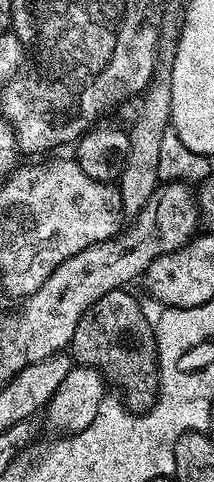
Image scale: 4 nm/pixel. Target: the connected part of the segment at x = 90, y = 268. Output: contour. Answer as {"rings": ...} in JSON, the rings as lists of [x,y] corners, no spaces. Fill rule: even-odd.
{"rings":[[[164,185],[164,207],[160,207],[160,211],[164,211],[164,223],[168,223],[168,227],[164,227],[164,223],[160,223],[160,239],[156,239],[156,243],[148,243],[148,247],[136,247],[136,251],[132,251],[132,255],[124,255],[124,259],[116,259],[116,263],[108,263],[108,255],[96,255],[96,251],[91,247],[86,248],[85,251],[79,251],[77,255],[70,256],[66,261],[62,261],[62,265],[54,268],[46,277],[44,284],[19,304],[24,323],[18,323],[18,329],[24,329],[24,335],[28,339],[32,339],[30,353],[32,353],[32,349],[38,347],[40,356],[43,359],[49,359],[51,355],[63,352],[72,342],[74,329],[78,329],[78,321],[84,316],[85,311],[89,311],[101,297],[106,293],[123,288],[128,285],[124,283],[130,282],[131,279],[136,278],[137,280],[144,268],[156,256],[165,255],[167,251],[177,251],[189,242],[194,233],[192,226],[196,227],[198,223],[198,209],[193,192],[190,193],[187,189],[189,188],[184,185]]]}

